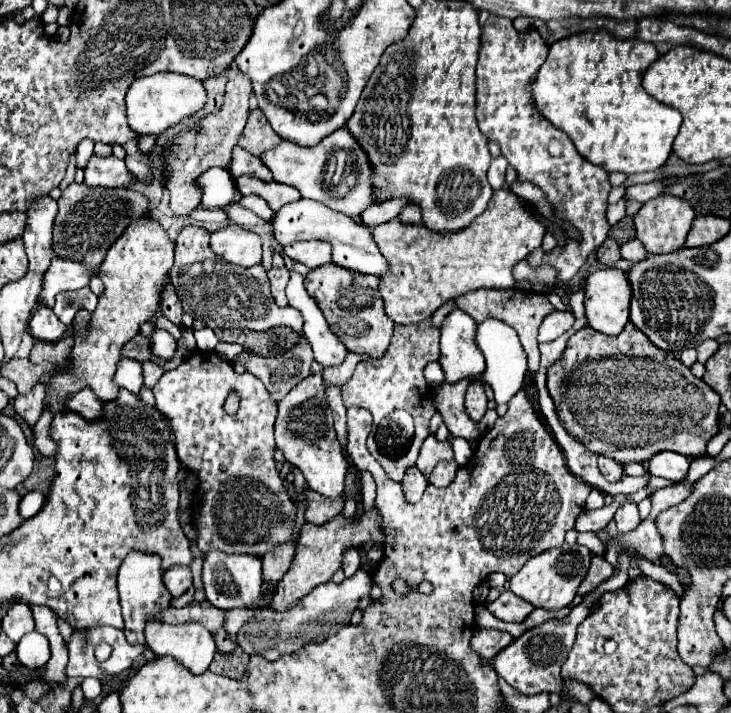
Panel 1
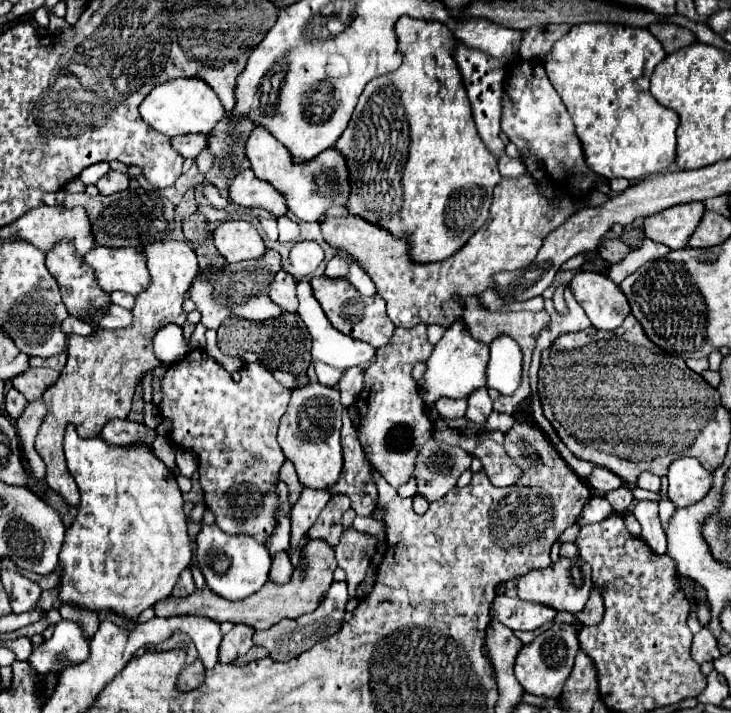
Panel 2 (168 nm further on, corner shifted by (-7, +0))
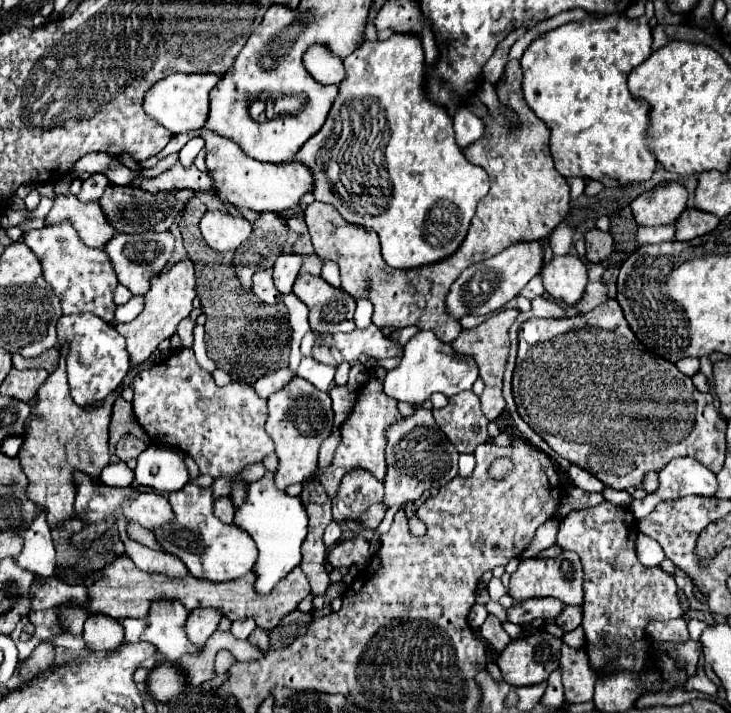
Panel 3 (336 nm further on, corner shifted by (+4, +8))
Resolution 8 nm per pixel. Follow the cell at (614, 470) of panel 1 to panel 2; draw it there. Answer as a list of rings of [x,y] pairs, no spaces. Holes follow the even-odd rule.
[[[594,467],[586,481],[598,493],[608,493],[608,491],[614,491],[624,485],[616,475],[612,475],[612,471],[606,471],[604,467]]]

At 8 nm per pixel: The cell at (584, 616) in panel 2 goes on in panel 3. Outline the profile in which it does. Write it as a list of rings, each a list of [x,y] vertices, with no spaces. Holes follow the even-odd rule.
[[[565,607],[565,609],[561,611],[561,615],[557,615],[555,623],[557,623],[563,631],[573,631],[573,629],[579,627],[581,621],[583,621],[581,611],[583,611],[581,607]]]

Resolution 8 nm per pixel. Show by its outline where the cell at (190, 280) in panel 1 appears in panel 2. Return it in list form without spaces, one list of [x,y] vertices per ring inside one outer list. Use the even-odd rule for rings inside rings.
[[[268,249],[260,259],[256,261],[246,261],[246,263],[236,263],[236,265],[226,265],[224,271],[218,271],[218,273],[200,273],[196,277],[196,283],[192,283],[190,287],[190,299],[196,303],[196,309],[202,313],[202,325],[206,329],[218,329],[220,323],[228,317],[228,315],[240,315],[240,319],[254,319],[254,321],[260,321],[260,319],[272,319],[276,315],[282,313],[282,309],[272,303],[268,299],[268,287],[274,279],[274,275],[280,271],[280,253],[278,251],[272,251]]]

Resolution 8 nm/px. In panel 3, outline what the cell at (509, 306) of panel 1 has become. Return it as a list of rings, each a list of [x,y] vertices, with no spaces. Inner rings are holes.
[[[503,309],[495,315],[491,315],[487,321],[483,321],[475,329],[463,329],[461,335],[451,343],[457,353],[475,357],[475,361],[479,365],[479,375],[485,381],[485,391],[481,393],[481,409],[489,421],[495,421],[497,415],[505,409],[503,373],[505,373],[505,365],[507,365],[507,357],[509,357],[509,343],[511,343],[509,341],[509,329],[511,329],[511,325],[519,313],[521,311],[517,311],[517,309]]]

